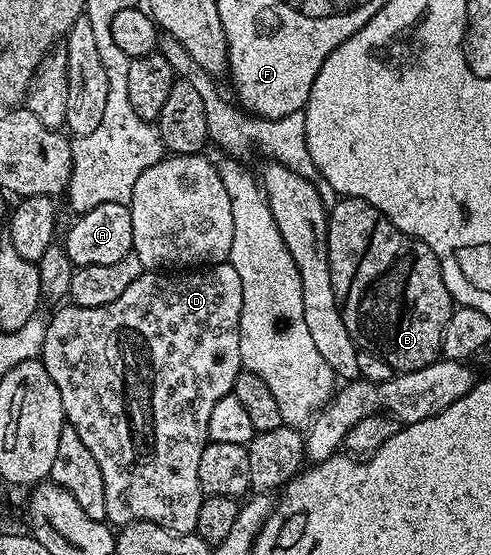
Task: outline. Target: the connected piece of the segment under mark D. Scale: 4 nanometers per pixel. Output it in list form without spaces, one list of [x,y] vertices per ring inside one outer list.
[[[228,262],[197,268],[192,272],[142,272],[139,280],[135,280],[135,284],[131,284],[131,288],[127,288],[127,292],[123,292],[119,300],[111,300],[111,304],[95,308],[65,304],[57,309],[61,308],[62,310],[54,312],[53,319],[48,319],[39,359],[54,380],[55,387],[59,388],[66,423],[73,426],[75,432],[79,432],[79,440],[83,440],[84,446],[91,451],[91,456],[95,456],[99,472],[103,472],[108,521],[117,528],[129,526],[133,522],[154,522],[173,534],[194,533],[203,497],[199,484],[199,456],[203,456],[203,448],[209,441],[207,420],[211,420],[216,402],[233,393],[237,375],[243,369],[239,356],[239,316],[243,312],[243,283],[239,281],[239,272],[235,272],[235,268]]]

